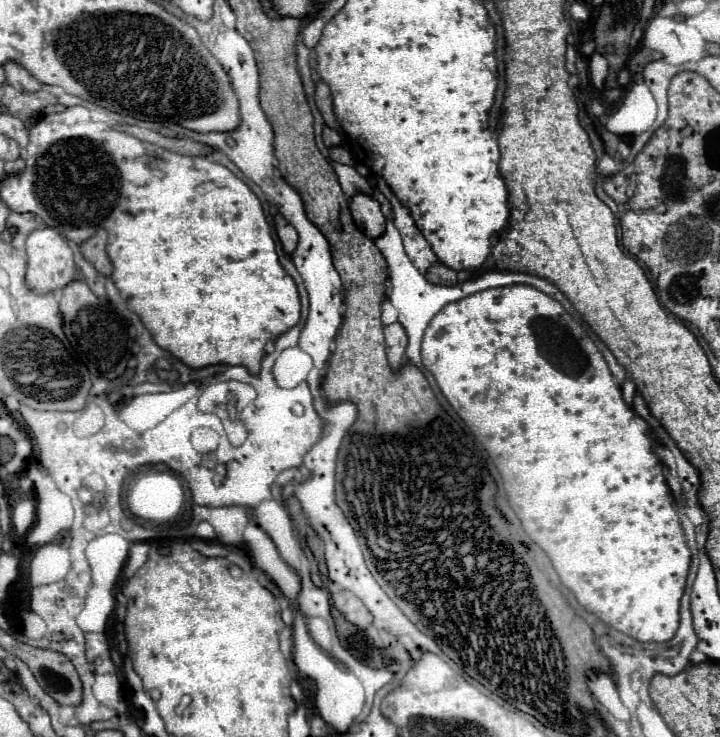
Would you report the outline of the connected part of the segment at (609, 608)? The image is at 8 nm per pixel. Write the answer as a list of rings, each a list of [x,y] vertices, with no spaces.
[[[510,285],[504,289],[486,289],[474,295],[468,295],[460,301],[448,303],[434,315],[430,321],[424,341],[422,341],[422,365],[434,375],[442,395],[448,399],[452,409],[462,417],[462,421],[470,427],[474,437],[482,443],[482,447],[488,451],[490,459],[498,467],[504,491],[508,497],[510,507],[518,515],[526,535],[542,549],[552,561],[552,567],[556,569],[560,583],[570,589],[576,597],[576,601],[588,611],[594,613],[604,625],[618,629],[632,639],[640,643],[664,643],[670,641],[676,635],[676,625],[680,625],[680,597],[684,595],[686,577],[690,569],[690,549],[686,545],[684,529],[680,525],[680,517],[672,505],[664,465],[656,453],[654,447],[654,435],[650,425],[632,411],[632,407],[624,401],[620,385],[612,379],[612,373],[602,357],[602,353],[596,349],[588,333],[582,325],[578,325],[572,315],[550,295],[530,287],[530,285]]]

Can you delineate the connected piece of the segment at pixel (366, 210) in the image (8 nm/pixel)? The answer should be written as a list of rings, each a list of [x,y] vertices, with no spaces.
[[[358,193],[352,203],[350,203],[350,209],[352,209],[352,217],[356,221],[356,225],[360,227],[360,231],[364,235],[368,235],[370,239],[378,239],[380,235],[384,235],[384,229],[386,229],[386,219],[380,211],[380,205],[378,201],[374,201],[372,197],[368,195],[362,195]]]

